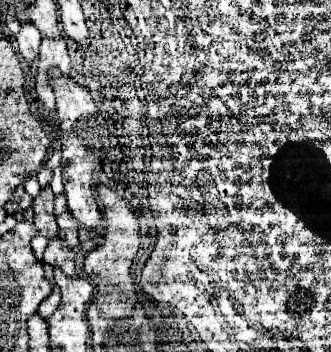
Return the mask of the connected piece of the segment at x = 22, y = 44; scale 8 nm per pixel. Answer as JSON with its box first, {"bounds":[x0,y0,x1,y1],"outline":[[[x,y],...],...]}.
{"bounds":[16,23,42,63],"outline":[[[26,23],[26,25],[22,25],[20,33],[16,35],[16,41],[18,41],[18,51],[24,57],[24,61],[32,63],[38,57],[38,49],[40,49],[40,41],[42,41],[40,31],[32,23]]]}

